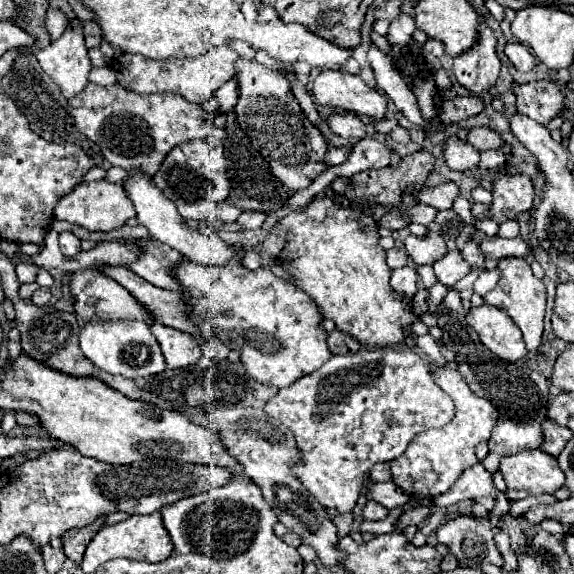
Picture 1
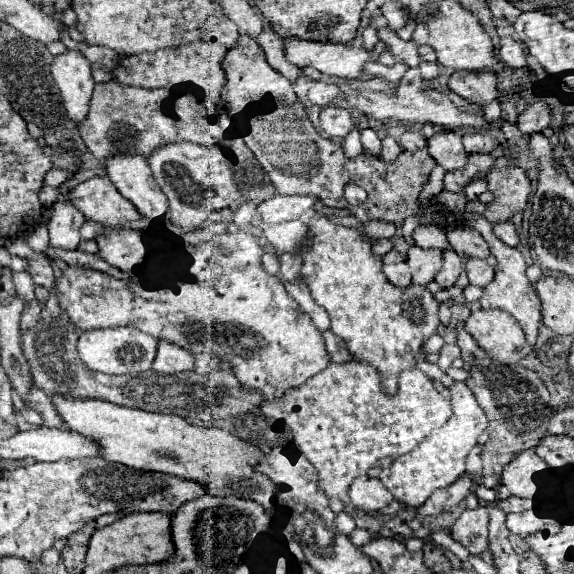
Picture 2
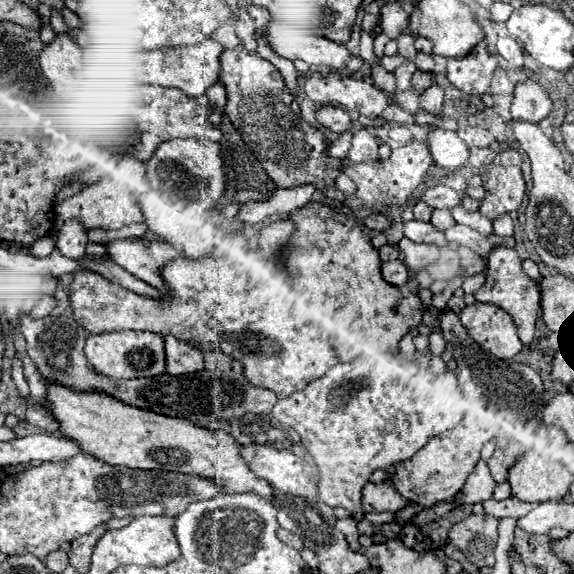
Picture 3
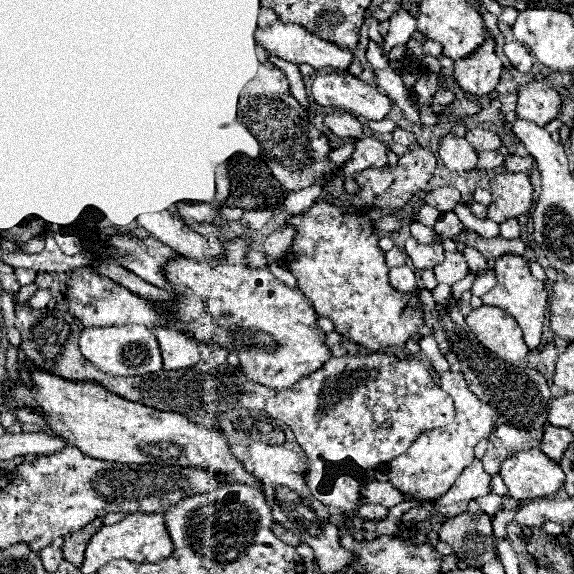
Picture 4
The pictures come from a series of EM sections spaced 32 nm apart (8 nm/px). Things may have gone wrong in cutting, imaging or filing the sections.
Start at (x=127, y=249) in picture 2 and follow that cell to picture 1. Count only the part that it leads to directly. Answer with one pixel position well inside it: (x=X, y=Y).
(x=154, y=266)

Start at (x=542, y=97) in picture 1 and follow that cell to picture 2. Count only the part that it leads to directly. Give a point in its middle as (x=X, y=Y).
(x=536, y=118)

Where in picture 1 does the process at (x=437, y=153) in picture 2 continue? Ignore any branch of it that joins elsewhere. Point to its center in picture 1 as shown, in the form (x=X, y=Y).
(x=461, y=156)

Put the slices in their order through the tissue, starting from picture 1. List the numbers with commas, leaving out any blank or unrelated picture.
1, 4, 3, 2

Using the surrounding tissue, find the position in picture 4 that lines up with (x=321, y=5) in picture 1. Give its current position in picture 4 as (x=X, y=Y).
(x=321, y=5)

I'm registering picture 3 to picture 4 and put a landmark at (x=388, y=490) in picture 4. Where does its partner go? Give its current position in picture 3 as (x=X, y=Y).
(x=394, y=494)

